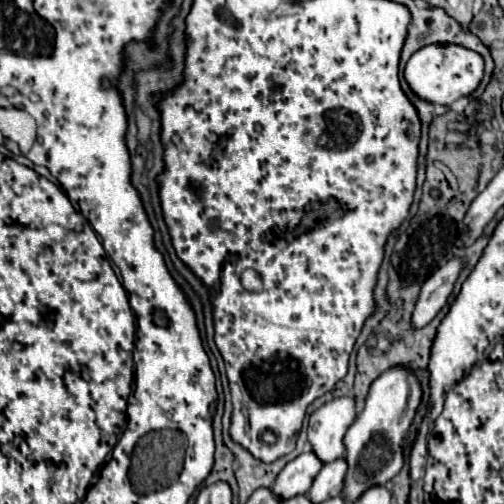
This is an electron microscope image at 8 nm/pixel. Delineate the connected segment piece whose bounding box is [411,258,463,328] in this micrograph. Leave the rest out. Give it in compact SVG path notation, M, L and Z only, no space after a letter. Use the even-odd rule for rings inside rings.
M459 258L449 260L443 268L439 268L439 272L435 272L431 278L425 280L411 316L413 328L427 326L435 318L435 314L447 304L447 298L461 272L461 266L463 262Z

